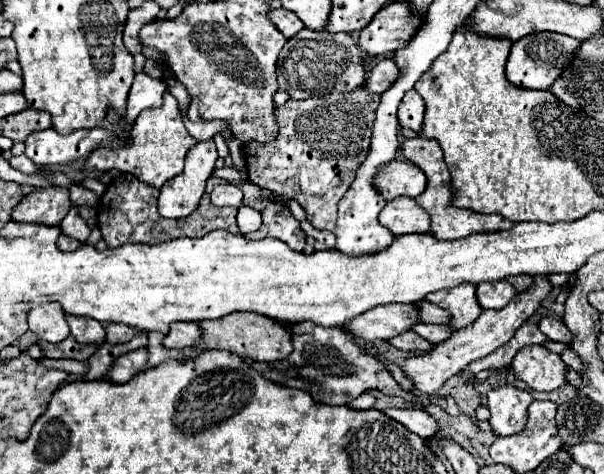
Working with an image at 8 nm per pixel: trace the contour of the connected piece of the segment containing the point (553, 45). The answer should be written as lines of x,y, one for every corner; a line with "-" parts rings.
532,33
512,43
512,51
506,63
506,77
512,85
524,89
548,89
556,77
570,65
580,41
560,33

